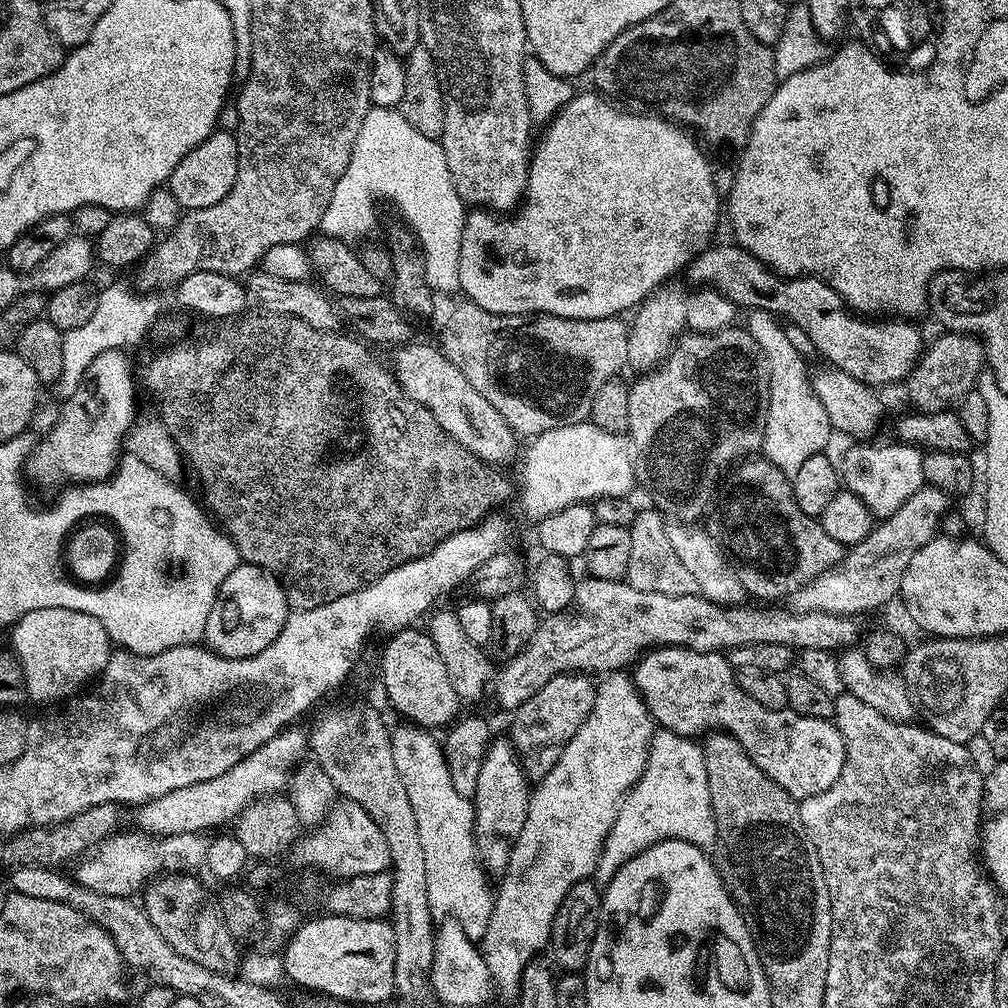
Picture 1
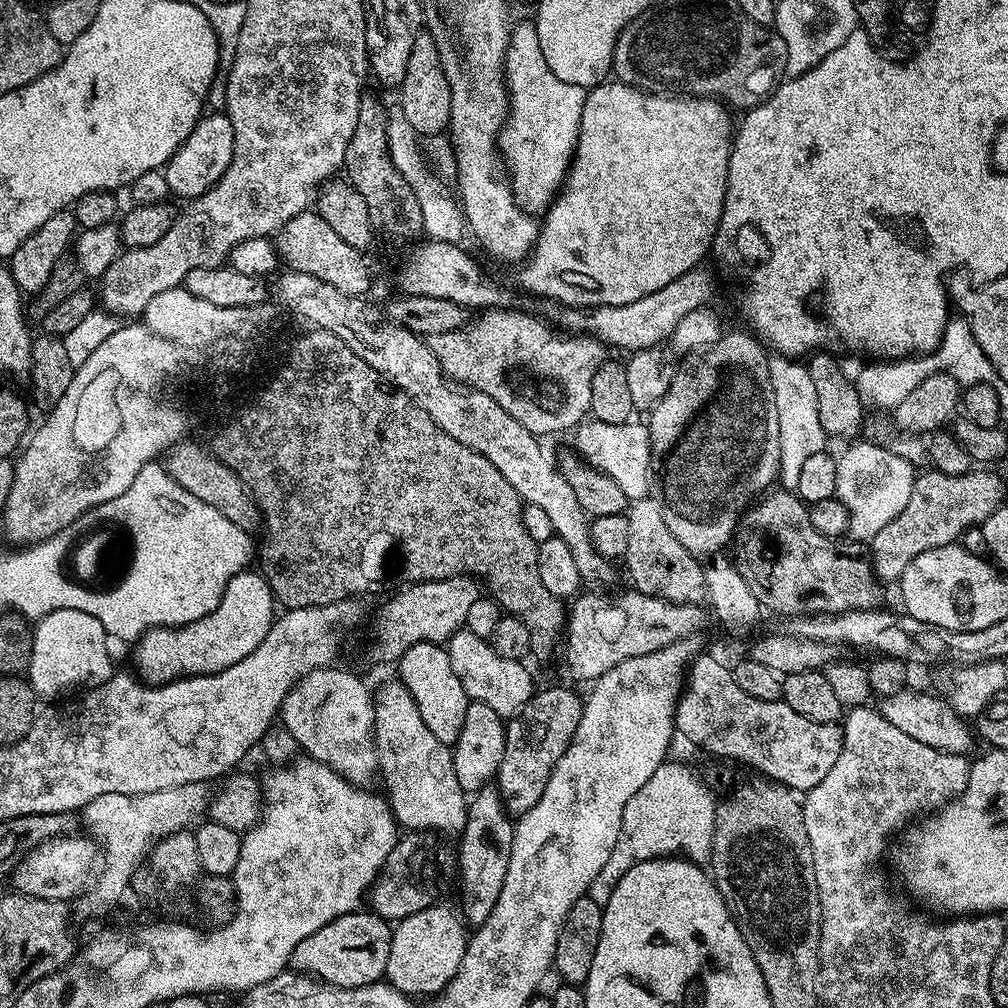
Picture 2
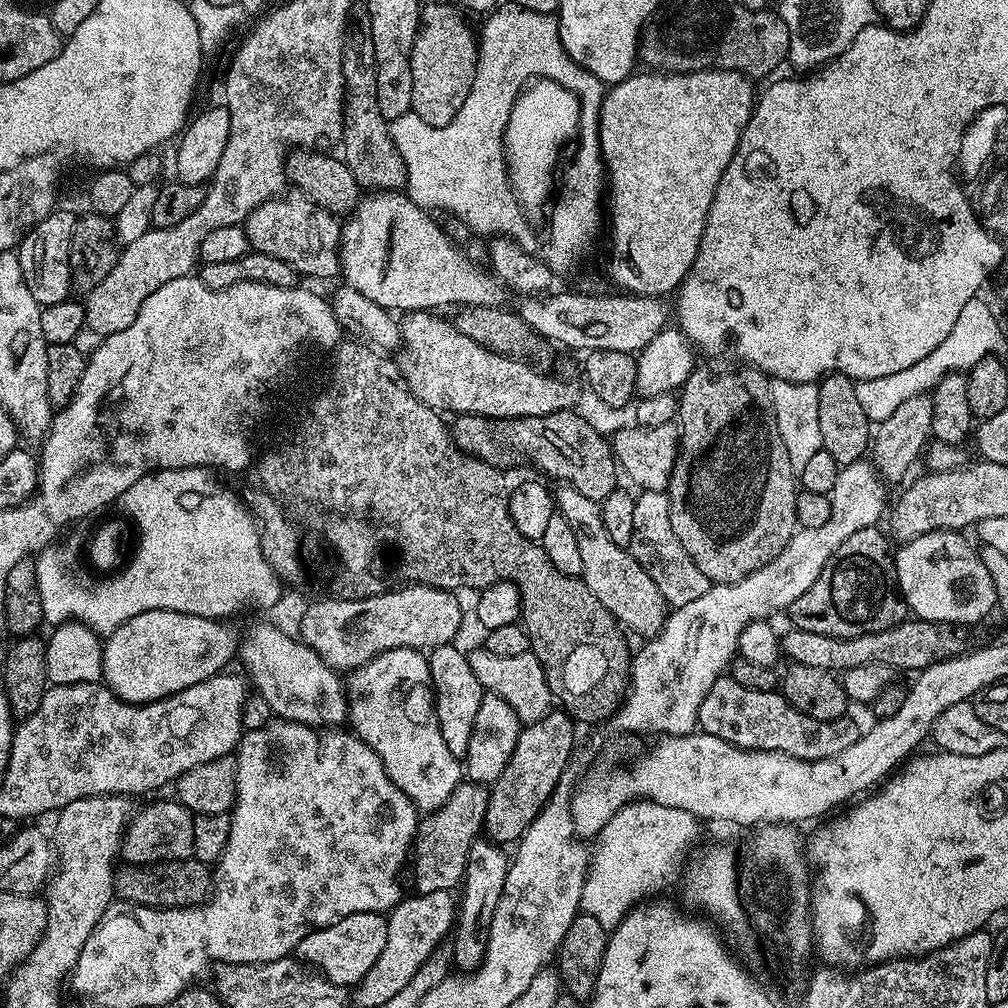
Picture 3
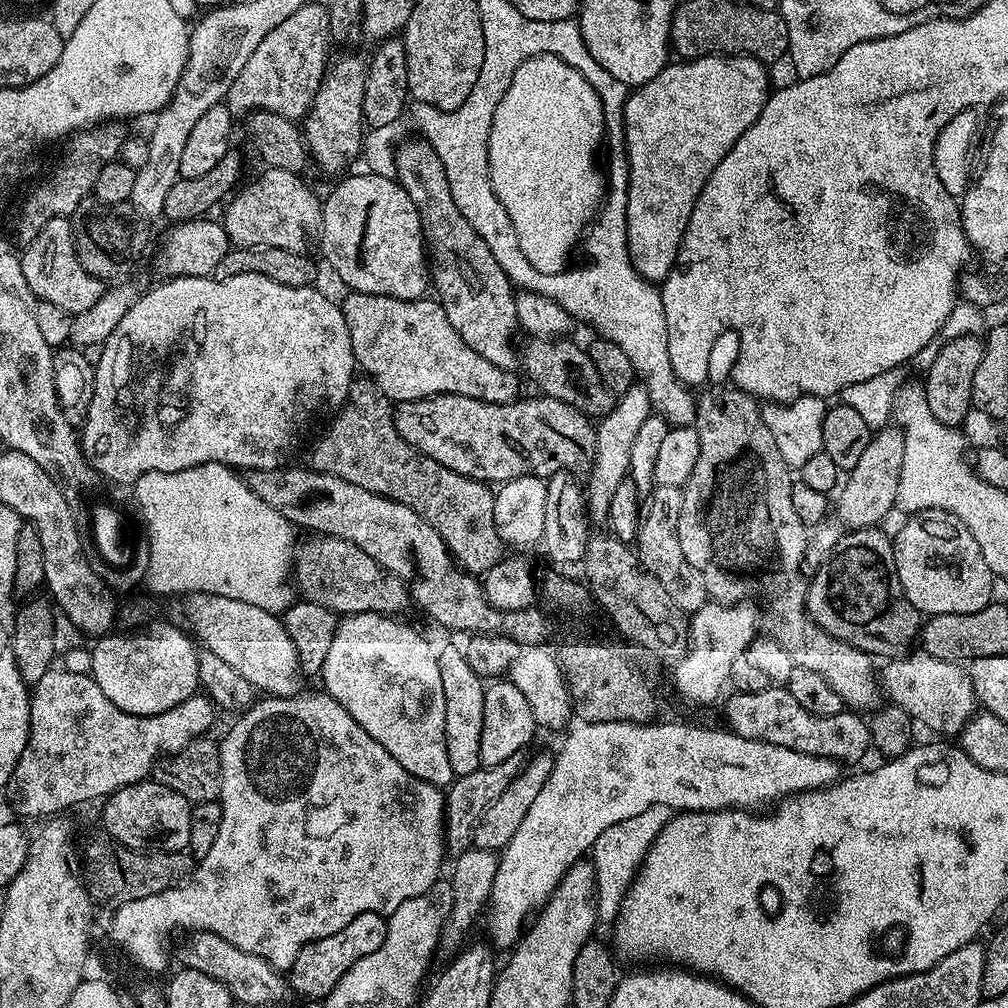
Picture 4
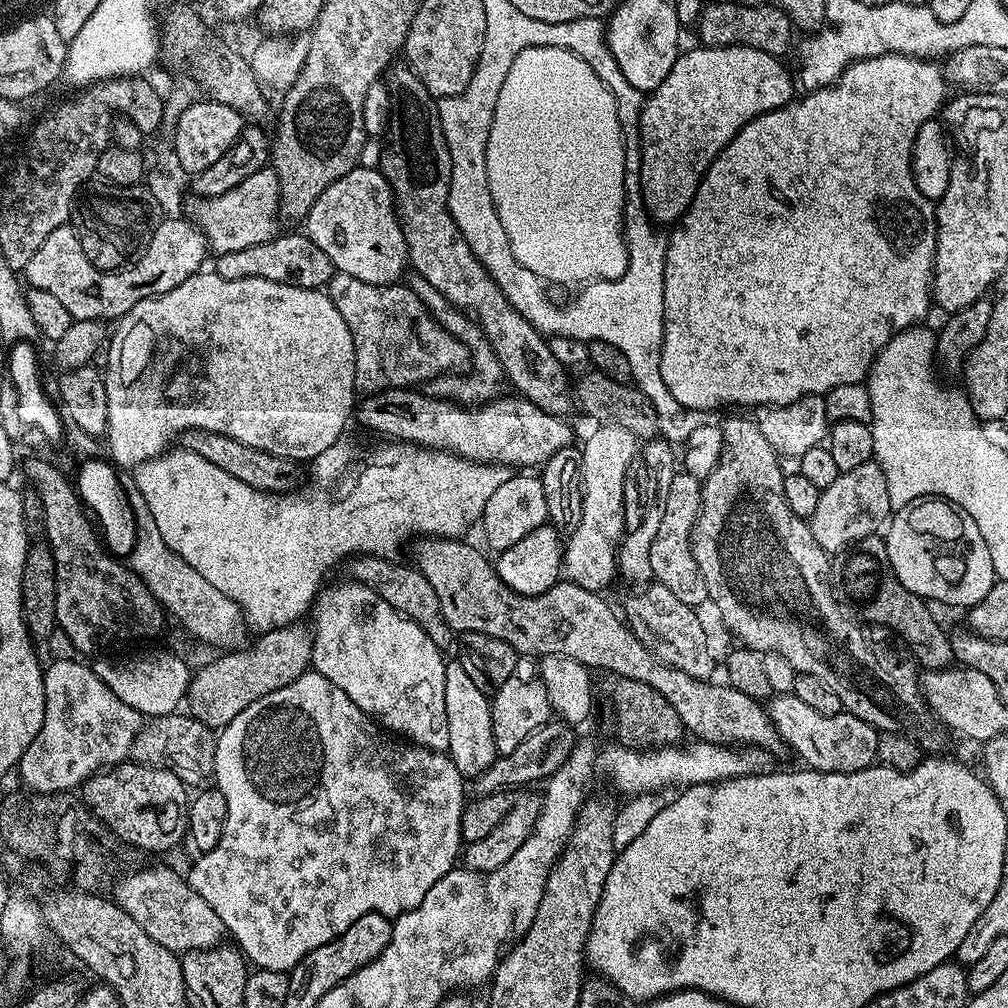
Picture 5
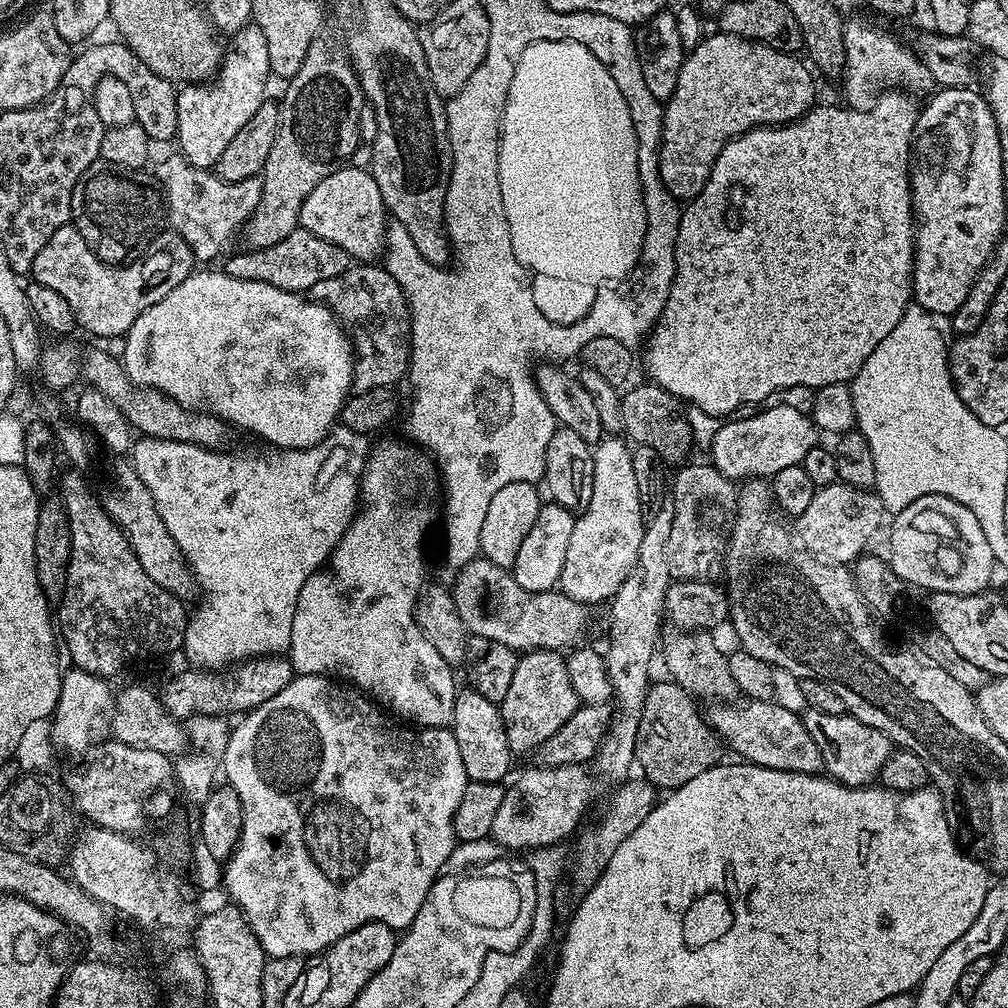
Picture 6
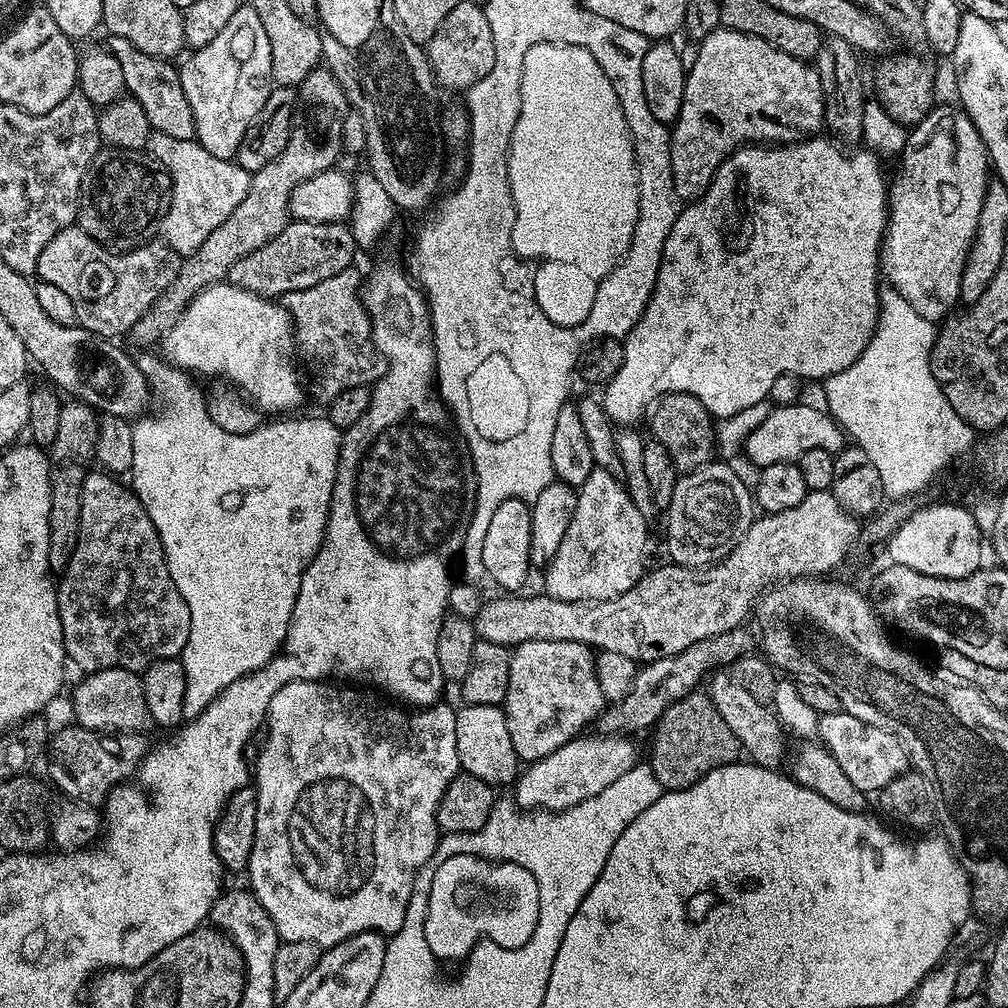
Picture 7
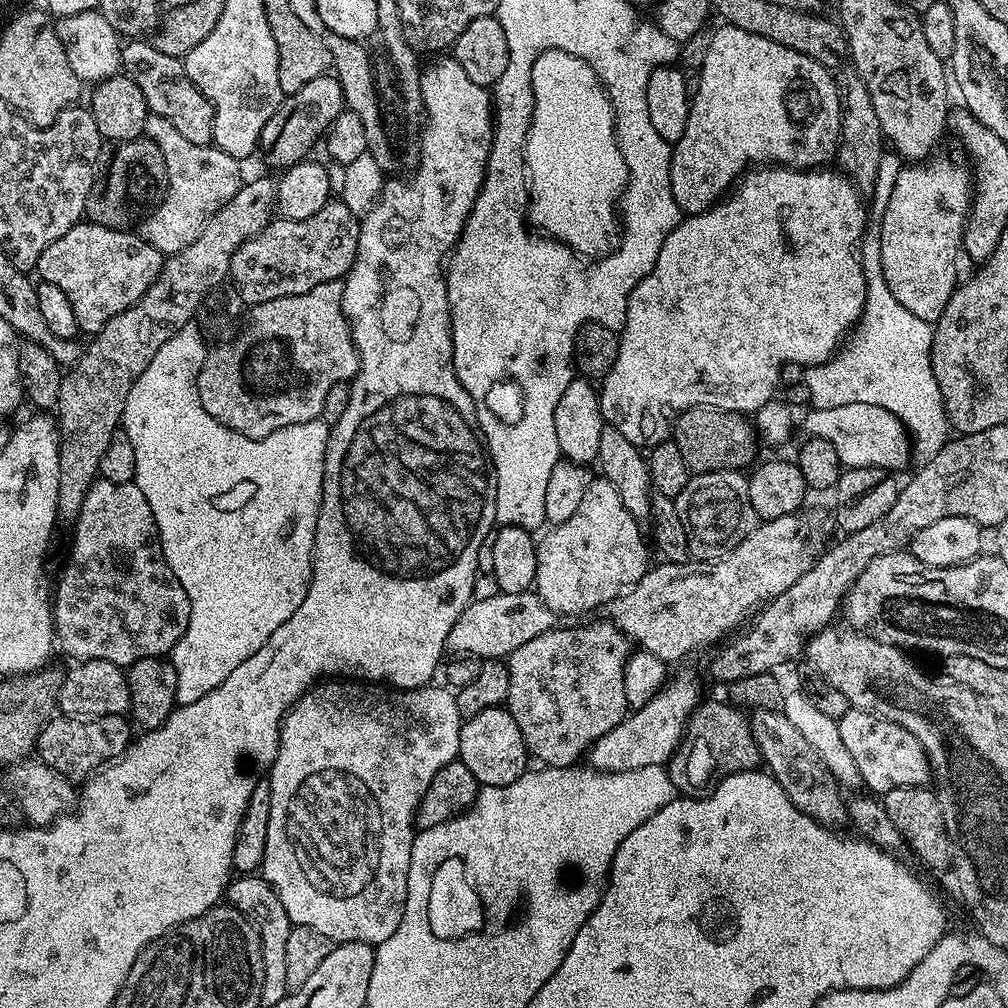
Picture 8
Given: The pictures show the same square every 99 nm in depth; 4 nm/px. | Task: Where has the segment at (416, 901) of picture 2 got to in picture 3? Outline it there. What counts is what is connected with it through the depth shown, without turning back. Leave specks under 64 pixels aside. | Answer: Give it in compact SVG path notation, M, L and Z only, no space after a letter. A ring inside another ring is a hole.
M462 782L442 806L427 813L417 823L416 839L412 841L410 853L412 884L417 893L452 892L463 881L468 851L484 827L488 794L489 789L483 784Z

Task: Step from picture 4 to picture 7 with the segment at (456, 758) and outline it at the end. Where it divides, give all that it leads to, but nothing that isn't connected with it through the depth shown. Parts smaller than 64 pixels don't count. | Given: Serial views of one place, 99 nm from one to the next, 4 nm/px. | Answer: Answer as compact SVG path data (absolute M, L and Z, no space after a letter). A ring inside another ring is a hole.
M464 704L456 713L456 745L461 769L474 774L474 778L493 786L511 785L517 779L518 761L503 707Z

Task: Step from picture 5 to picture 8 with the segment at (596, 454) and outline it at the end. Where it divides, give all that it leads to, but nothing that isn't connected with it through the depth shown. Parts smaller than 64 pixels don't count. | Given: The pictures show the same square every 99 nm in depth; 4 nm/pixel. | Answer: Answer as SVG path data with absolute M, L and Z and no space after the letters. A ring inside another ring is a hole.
M603 478L593 479L592 484L586 490L586 498L582 498L582 506L578 506L578 510L574 510L574 514L570 514L570 518L566 518L566 522L549 527L548 533L544 537L539 537L536 546L536 582L534 591L536 595L542 598L542 602L546 602L546 606L550 606L557 614L564 612L568 616L576 616L579 612L592 612L595 608L611 605L612 601L623 596L628 589L634 587L641 580L645 572L650 567L648 561L648 552L644 549L644 536L640 533L642 528L641 521L637 520L632 509L622 506L622 498L618 498L618 490L614 490L614 486L610 486L610 482Z

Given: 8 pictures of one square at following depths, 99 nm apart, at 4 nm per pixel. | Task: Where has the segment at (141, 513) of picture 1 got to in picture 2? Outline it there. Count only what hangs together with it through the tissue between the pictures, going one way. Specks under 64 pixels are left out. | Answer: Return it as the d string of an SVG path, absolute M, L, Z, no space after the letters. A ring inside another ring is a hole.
M153 462L138 470L138 478L126 490L126 494L118 494L110 502L98 506L94 510L96 516L104 520L117 520L124 524L128 536L132 539L132 561L127 561L126 571L103 592L86 594L84 587L84 609L82 614L90 614L102 622L109 637L135 642L152 628L181 628L184 624L194 622L198 618L206 618L218 606L230 578L245 571L254 560L254 540L249 533L242 531L226 514L214 510L214 506L206 506L202 498L194 498L190 490L186 490L168 476L163 463Z

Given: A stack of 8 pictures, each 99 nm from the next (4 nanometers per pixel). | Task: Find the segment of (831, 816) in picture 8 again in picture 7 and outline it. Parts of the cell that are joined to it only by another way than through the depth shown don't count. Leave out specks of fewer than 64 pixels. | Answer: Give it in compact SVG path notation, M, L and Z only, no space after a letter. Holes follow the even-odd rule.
M724 670L711 673L706 684L706 695L712 700L712 705L718 710L718 714L722 714L722 722L726 722L730 730L734 730L734 738L738 738L746 756L748 752L747 759L751 763L774 769L779 769L783 760L785 763L786 753L789 751L788 744L784 741L786 728L769 705L758 702L758 698L750 698L747 690L734 686L734 682ZM784 751L786 751L785 756Z

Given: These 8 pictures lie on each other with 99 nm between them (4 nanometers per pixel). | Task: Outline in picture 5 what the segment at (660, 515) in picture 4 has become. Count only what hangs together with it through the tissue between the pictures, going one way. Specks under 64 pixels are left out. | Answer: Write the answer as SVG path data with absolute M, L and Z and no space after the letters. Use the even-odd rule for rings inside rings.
M683 470L677 471L674 482L670 482L670 494L667 495L666 510L662 514L662 526L658 526L658 538L650 550L655 583L666 586L666 590L670 590L670 594L674 594L678 602L686 602L694 609L699 609L700 604L709 603L706 582L692 553L692 531L702 502L701 483L701 477L691 476Z

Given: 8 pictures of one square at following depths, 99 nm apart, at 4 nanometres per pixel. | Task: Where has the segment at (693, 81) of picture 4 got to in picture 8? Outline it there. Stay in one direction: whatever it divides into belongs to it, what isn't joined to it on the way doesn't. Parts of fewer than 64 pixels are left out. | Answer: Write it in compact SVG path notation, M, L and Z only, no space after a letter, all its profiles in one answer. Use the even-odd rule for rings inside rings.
M720 26L716 33L711 33L708 49L706 50L706 62L698 69L700 81L695 81L694 91L690 96L688 106L688 117L686 118L686 130L682 138L672 150L672 161L670 162L670 190L674 190L674 202L678 202L681 213L695 214L705 212L707 208L717 203L733 187L734 181L749 166L760 166L765 162L771 162L776 166L785 168L803 168L805 170L816 170L827 160L831 161L836 155L836 146L840 135L840 90L833 73L824 65L810 58L806 54L798 54L798 50L790 50L770 38L762 38L750 30L738 30L731 26Z

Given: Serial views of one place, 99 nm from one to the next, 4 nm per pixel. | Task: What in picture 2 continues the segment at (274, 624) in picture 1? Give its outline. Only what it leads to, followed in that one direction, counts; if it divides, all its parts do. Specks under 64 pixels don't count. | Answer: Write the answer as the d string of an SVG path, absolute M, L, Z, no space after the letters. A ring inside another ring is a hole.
M245 570L230 578L218 606L206 618L198 618L181 628L152 628L135 641L132 660L139 679L167 682L182 676L205 676L226 670L254 654L272 629L278 604L267 578L252 571Z

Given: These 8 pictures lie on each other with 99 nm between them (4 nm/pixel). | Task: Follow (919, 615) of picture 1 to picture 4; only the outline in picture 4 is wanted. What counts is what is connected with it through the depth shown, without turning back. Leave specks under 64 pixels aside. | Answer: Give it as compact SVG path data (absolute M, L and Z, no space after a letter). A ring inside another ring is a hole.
M925 508L907 519L900 533L895 533L892 546L904 597L928 616L970 614L985 608L988 603L984 600L984 572L988 563L978 542L974 542L974 534L960 517L951 510Z

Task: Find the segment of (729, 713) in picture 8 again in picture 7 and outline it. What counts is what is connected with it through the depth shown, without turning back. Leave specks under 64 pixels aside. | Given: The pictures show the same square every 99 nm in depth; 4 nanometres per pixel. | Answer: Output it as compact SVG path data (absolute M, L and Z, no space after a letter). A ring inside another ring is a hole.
M700 690L678 698L656 721L651 729L652 749L646 763L654 778L658 778L661 789L677 792L698 783L710 770L724 764L737 763L742 749L734 730L722 722L722 714L712 705L712 700Z

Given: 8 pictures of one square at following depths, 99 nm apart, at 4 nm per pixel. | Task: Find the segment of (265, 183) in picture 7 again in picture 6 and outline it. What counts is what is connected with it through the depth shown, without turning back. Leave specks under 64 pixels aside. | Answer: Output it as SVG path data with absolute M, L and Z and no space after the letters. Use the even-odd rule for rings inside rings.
M317 38L306 50L306 58L294 74L287 81L284 97L278 100L280 113L278 114L278 130L274 134L274 142L270 146L270 154L264 163L262 173L262 198L258 198L258 206L254 214L245 222L242 229L243 247L248 250L274 246L296 231L300 223L302 202L306 202L310 190L322 182L322 178L330 178L340 168L351 161L354 150L362 142L359 134L359 111L365 106L364 91L360 88L360 79L356 71L343 55L331 52L323 39Z

